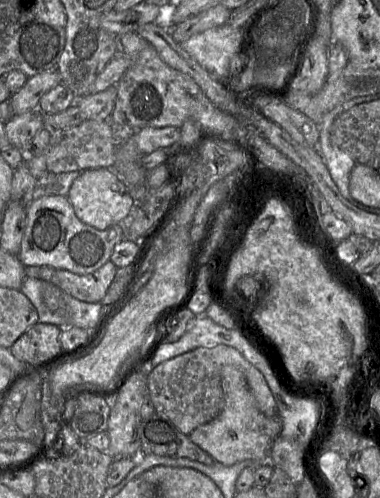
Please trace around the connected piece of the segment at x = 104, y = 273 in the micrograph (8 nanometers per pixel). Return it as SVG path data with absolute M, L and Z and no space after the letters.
M109 260L90 274L79 275L49 266L26 266L25 274L29 278L50 282L78 300L95 303L106 295L117 269Z

